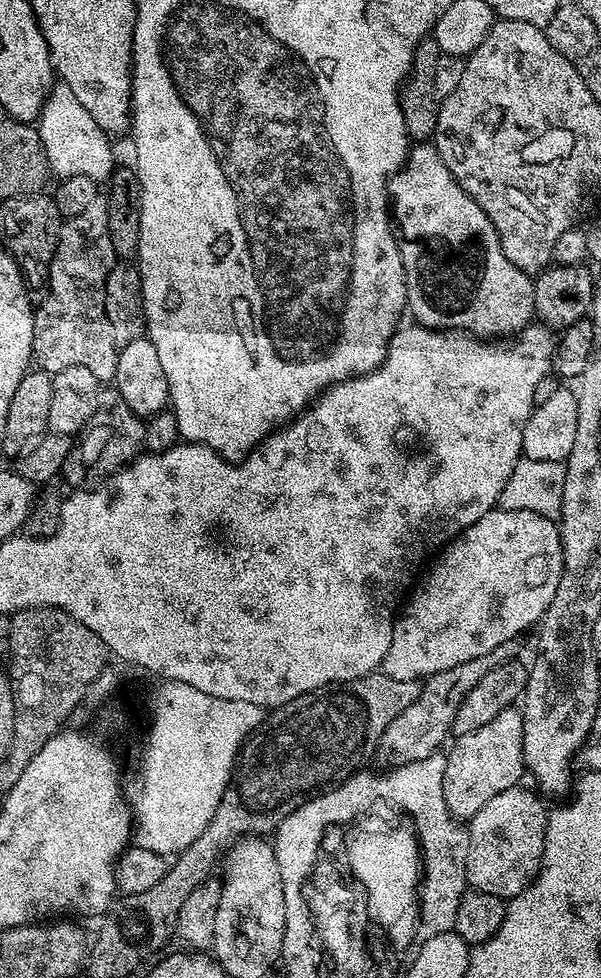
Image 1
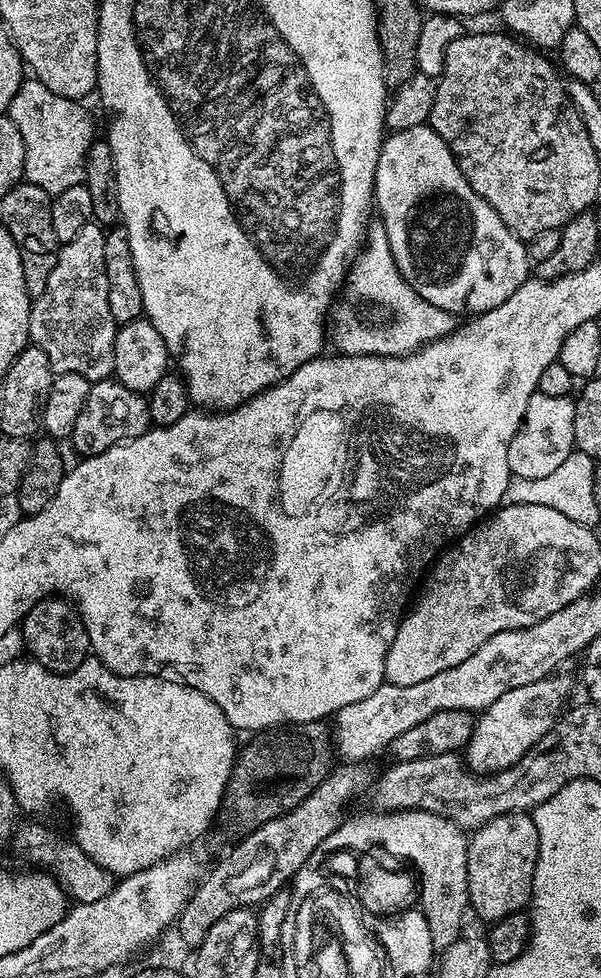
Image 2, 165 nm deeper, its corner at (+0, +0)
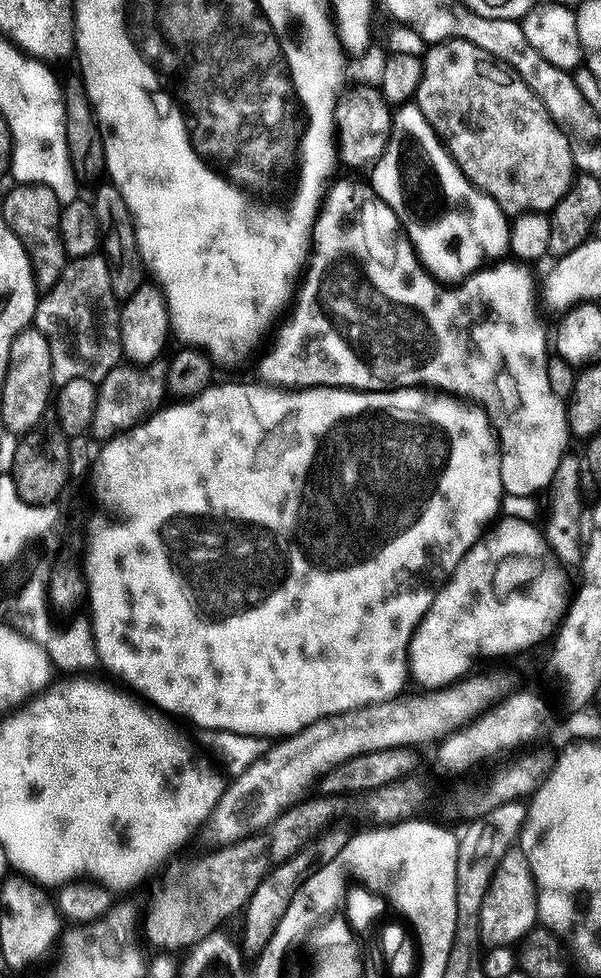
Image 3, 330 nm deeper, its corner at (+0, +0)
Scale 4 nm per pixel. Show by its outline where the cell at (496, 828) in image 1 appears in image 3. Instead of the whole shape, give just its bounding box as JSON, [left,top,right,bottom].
[480,850,538,946]

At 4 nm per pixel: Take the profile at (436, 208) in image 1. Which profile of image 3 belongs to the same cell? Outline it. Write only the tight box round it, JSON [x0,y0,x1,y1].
[371,102,509,282]

